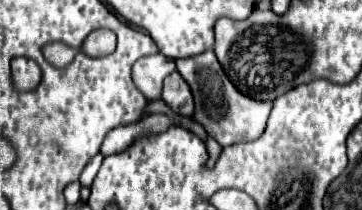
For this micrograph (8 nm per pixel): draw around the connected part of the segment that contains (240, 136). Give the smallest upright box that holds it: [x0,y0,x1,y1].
[177,51,273,145]

